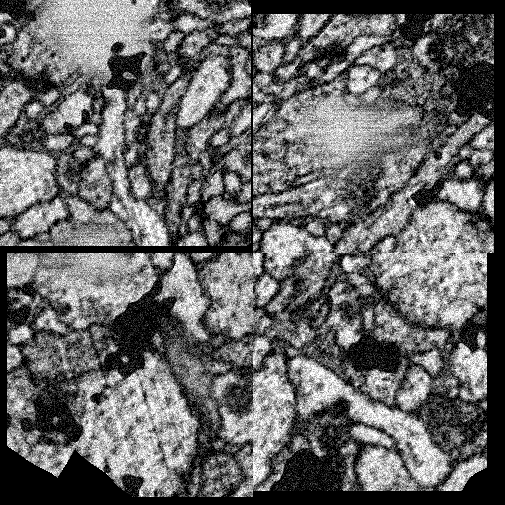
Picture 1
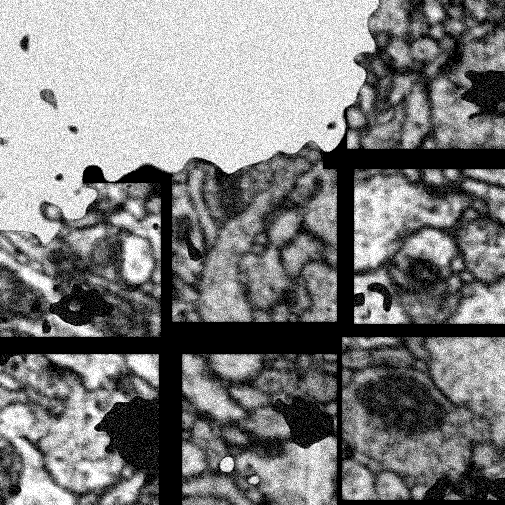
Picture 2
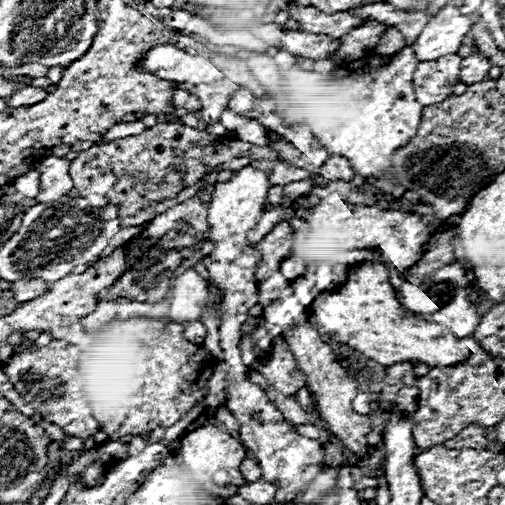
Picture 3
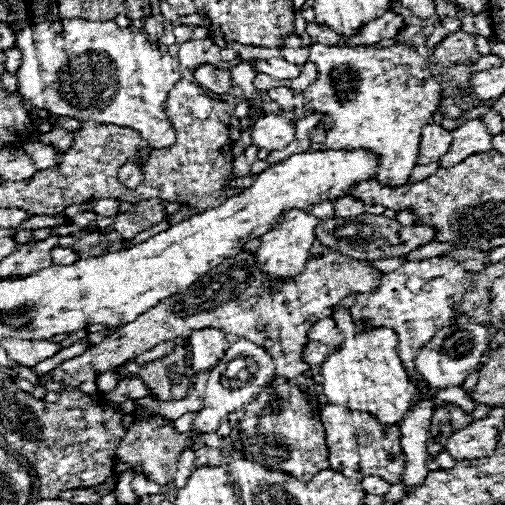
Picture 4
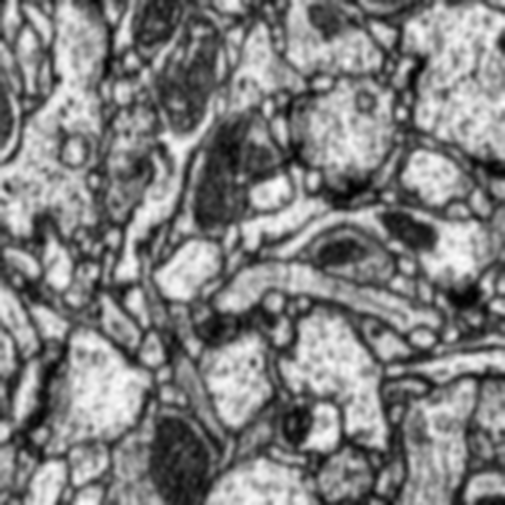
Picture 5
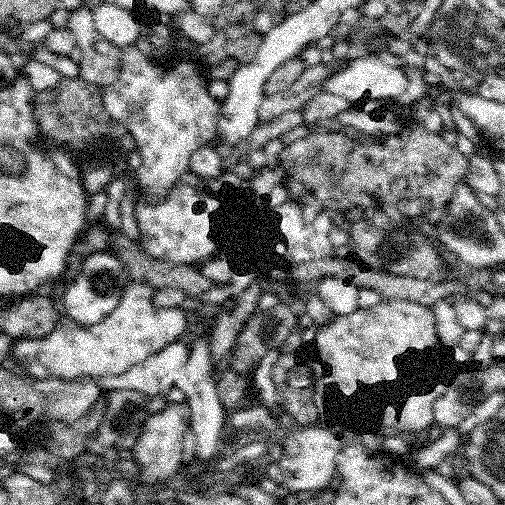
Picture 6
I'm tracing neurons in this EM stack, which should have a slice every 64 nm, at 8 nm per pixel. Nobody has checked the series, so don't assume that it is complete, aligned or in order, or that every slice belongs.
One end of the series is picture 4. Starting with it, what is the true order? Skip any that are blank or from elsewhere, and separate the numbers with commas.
4, 2, 5, 3, 6, 1

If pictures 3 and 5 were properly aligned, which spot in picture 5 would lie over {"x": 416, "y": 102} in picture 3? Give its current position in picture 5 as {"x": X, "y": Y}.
{"x": 106, "y": 440}

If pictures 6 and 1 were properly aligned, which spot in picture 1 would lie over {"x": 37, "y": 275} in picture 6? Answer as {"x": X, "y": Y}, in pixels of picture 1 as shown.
{"x": 187, "y": 446}

